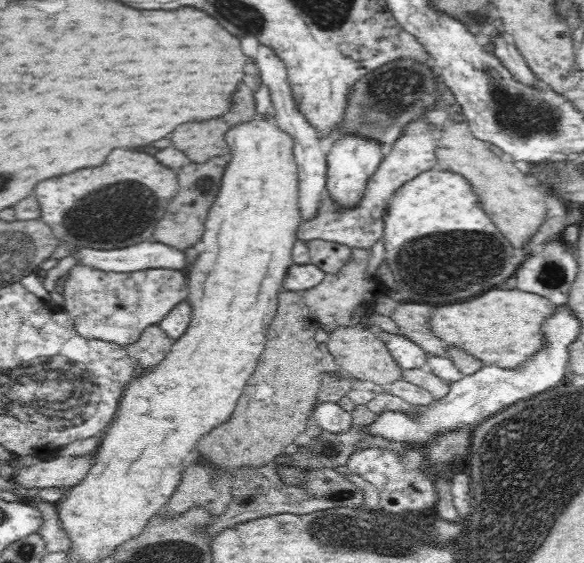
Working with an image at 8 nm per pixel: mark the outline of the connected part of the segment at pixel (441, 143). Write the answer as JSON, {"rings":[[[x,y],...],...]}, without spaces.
{"rings":[[[467,121],[449,122],[435,141],[436,168],[463,175],[474,185],[474,191],[478,193],[484,211],[488,211],[488,217],[520,253],[542,227],[548,193],[542,191],[546,189],[542,185],[526,183],[526,175],[513,162],[500,161],[501,158],[494,154],[491,146],[492,143],[482,141],[472,133]]]}

